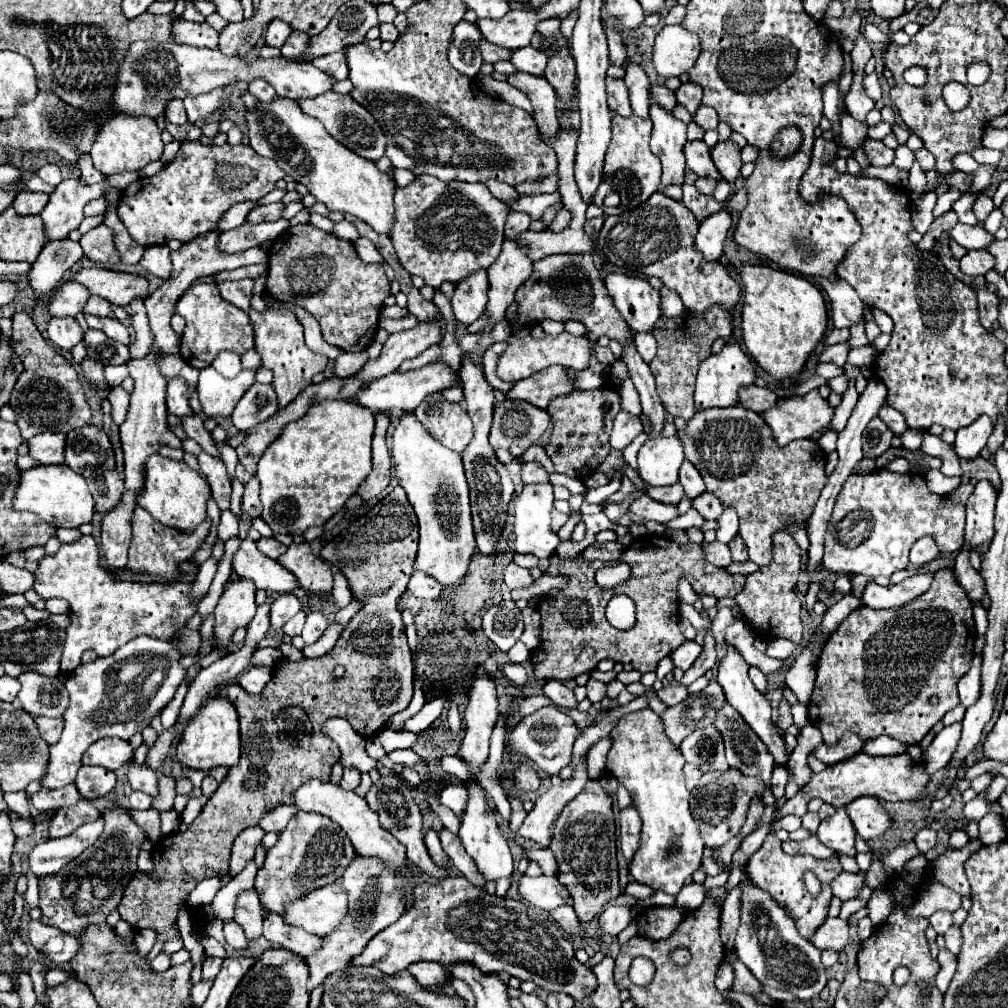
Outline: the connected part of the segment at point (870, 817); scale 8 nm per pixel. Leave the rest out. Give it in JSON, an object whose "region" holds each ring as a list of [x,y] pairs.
{"region":[[[859,797],[845,811],[849,809],[849,819],[857,829],[859,837],[869,841],[883,835],[891,827],[891,817],[883,809],[883,805],[873,797]]]}

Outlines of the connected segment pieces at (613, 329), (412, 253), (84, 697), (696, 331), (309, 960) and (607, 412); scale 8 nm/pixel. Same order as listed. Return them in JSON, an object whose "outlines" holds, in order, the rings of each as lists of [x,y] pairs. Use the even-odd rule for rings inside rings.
{"outlines":[[[[593,253],[549,255],[535,261],[533,275],[517,289],[515,301],[517,301],[515,323],[527,329],[541,323],[543,319],[553,319],[561,323],[581,321],[593,339],[605,335],[609,339],[625,343],[625,339],[629,339],[631,335],[625,319],[621,319],[621,315],[617,315],[617,309],[613,307],[613,299],[605,289],[599,269],[595,267]]],[[[419,175],[413,183],[395,191],[395,221],[389,231],[401,265],[439,289],[445,281],[459,283],[479,269],[487,269],[501,253],[503,225],[509,207],[493,199],[483,183],[441,183]]],[[[139,635],[113,655],[95,659],[89,665],[79,665],[71,671],[65,683],[71,701],[63,713],[63,733],[61,739],[49,747],[49,765],[39,781],[41,787],[59,789],[73,783],[77,769],[81,767],[81,755],[93,741],[101,737],[129,741],[135,733],[141,733],[151,719],[167,707],[185,679],[187,669],[181,667],[179,659],[181,651],[173,641]]],[[[713,305],[703,313],[691,313],[683,311],[679,317],[661,317],[653,331],[657,339],[657,355],[649,363],[655,381],[657,381],[657,395],[661,397],[665,411],[671,413],[673,417],[683,417],[689,421],[695,413],[695,403],[693,403],[693,387],[695,387],[695,375],[697,367],[701,365],[703,359],[711,355],[711,345],[715,339],[723,339],[725,343],[731,341],[733,335],[733,321],[731,313],[723,305]]],[[[355,857],[353,863],[345,869],[341,877],[341,887],[349,897],[349,909],[347,915],[343,917],[341,925],[333,929],[329,935],[321,937],[321,947],[307,955],[303,961],[309,967],[309,983],[307,991],[311,993],[315,987],[323,983],[327,975],[333,971],[345,969],[353,957],[357,957],[365,945],[375,937],[379,931],[395,923],[403,913],[405,913],[405,903],[407,903],[407,893],[405,893],[405,883],[399,883],[395,879],[397,871],[389,869],[381,859],[371,859],[371,857]]],[[[595,389],[595,391],[573,391],[573,395],[563,395],[561,399],[553,399],[547,413],[555,423],[555,431],[551,435],[551,445],[547,447],[547,455],[551,457],[555,471],[565,473],[569,477],[587,479],[609,455],[609,433],[613,427],[615,415],[621,411],[621,397],[613,389]]]]}

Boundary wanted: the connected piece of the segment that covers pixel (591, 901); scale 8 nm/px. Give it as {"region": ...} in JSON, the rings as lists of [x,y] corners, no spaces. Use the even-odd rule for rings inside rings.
{"region":[[[589,781],[585,791],[565,805],[563,813],[557,817],[549,849],[559,865],[557,879],[573,897],[573,907],[581,923],[593,921],[603,911],[601,907],[621,895],[611,797],[603,791],[599,781]]]}

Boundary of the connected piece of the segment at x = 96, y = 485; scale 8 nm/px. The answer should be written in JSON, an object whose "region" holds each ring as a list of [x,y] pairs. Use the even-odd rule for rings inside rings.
{"region":[[[85,425],[85,427],[79,427],[77,431],[71,431],[67,435],[65,463],[75,473],[83,475],[83,479],[87,481],[87,487],[95,499],[95,511],[101,517],[105,517],[113,507],[117,507],[117,503],[121,501],[121,497],[125,493],[125,485],[123,485],[123,479],[119,477],[119,473],[115,469],[113,445],[109,441],[109,435],[103,429],[99,429],[95,425]]]}

